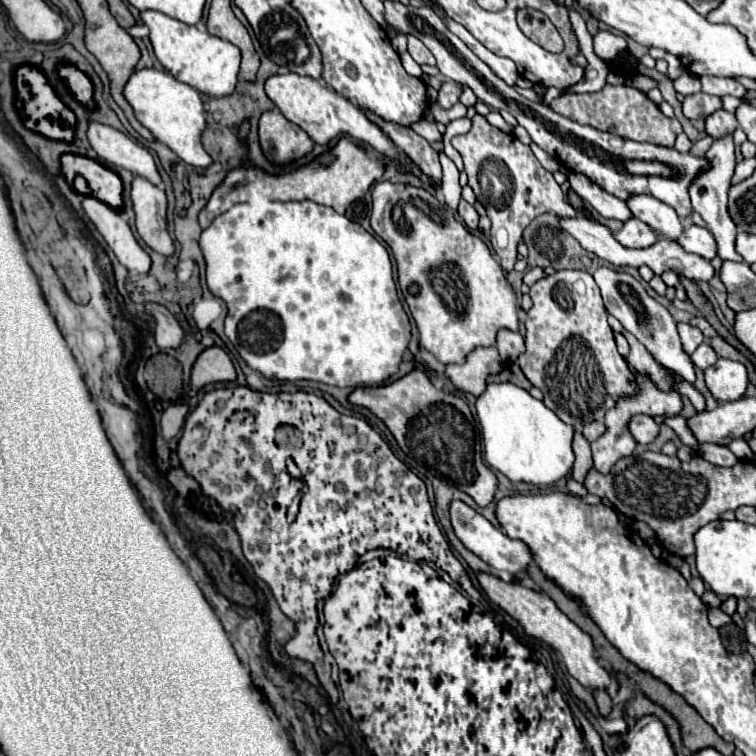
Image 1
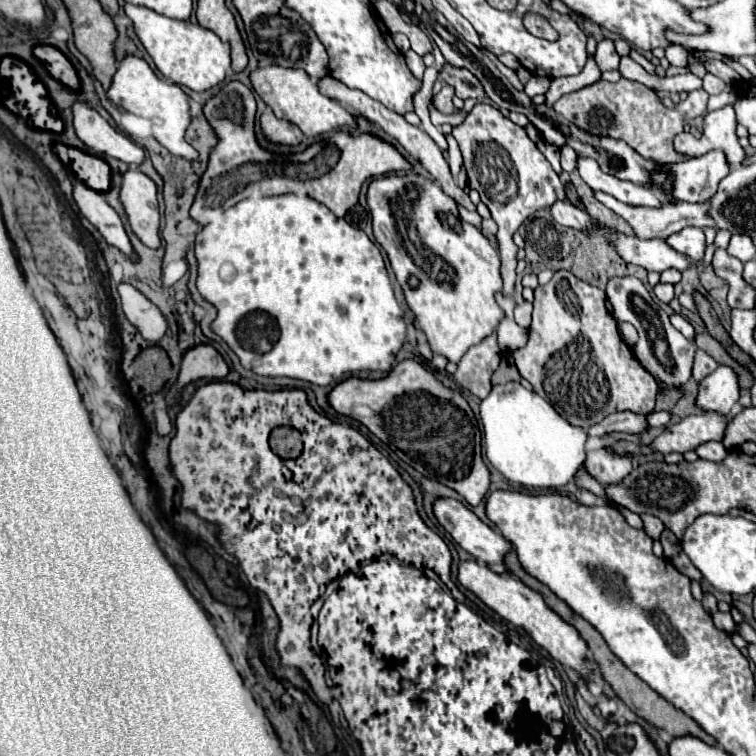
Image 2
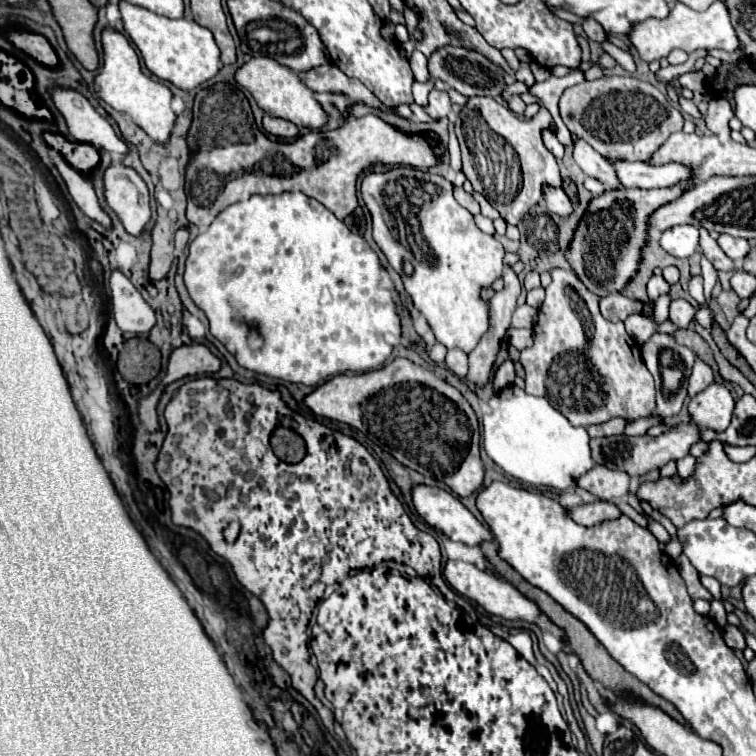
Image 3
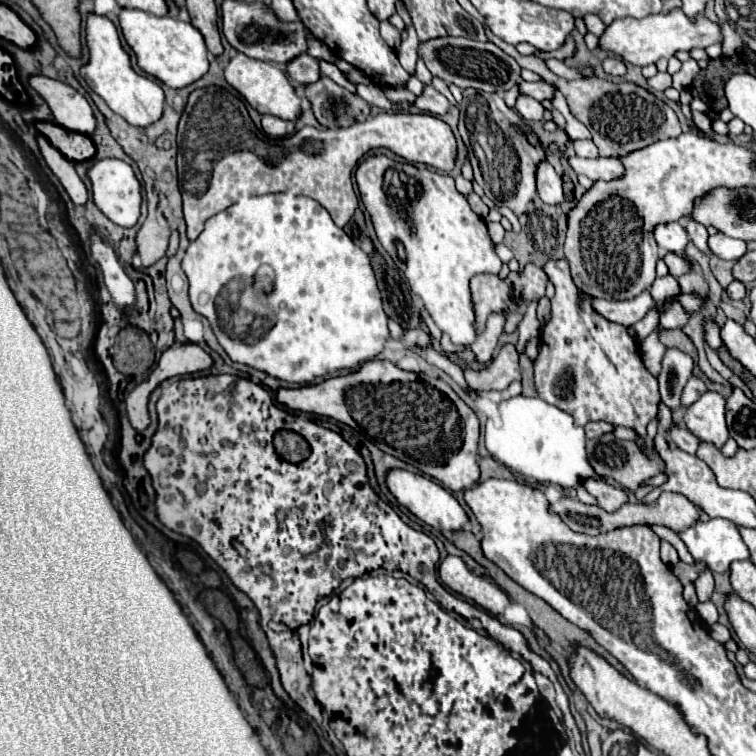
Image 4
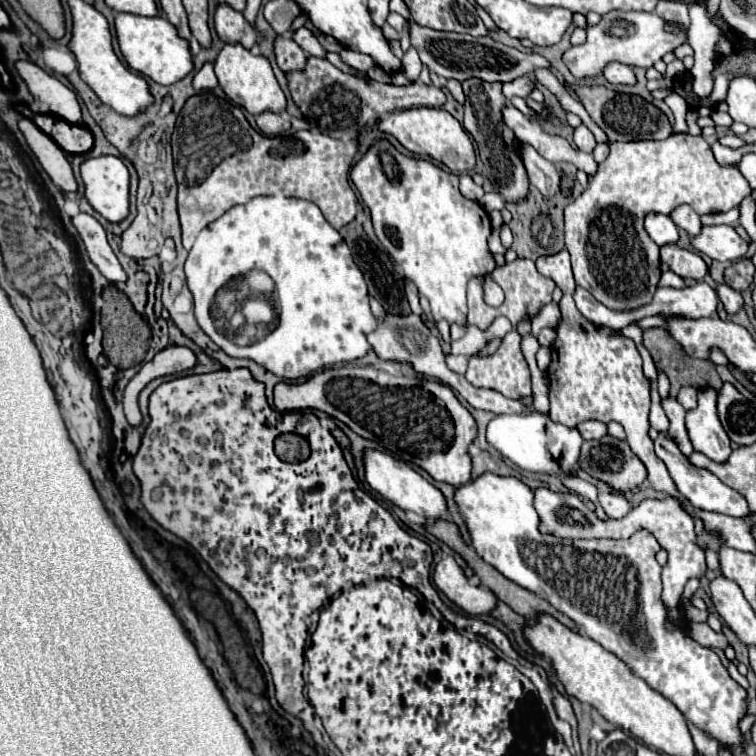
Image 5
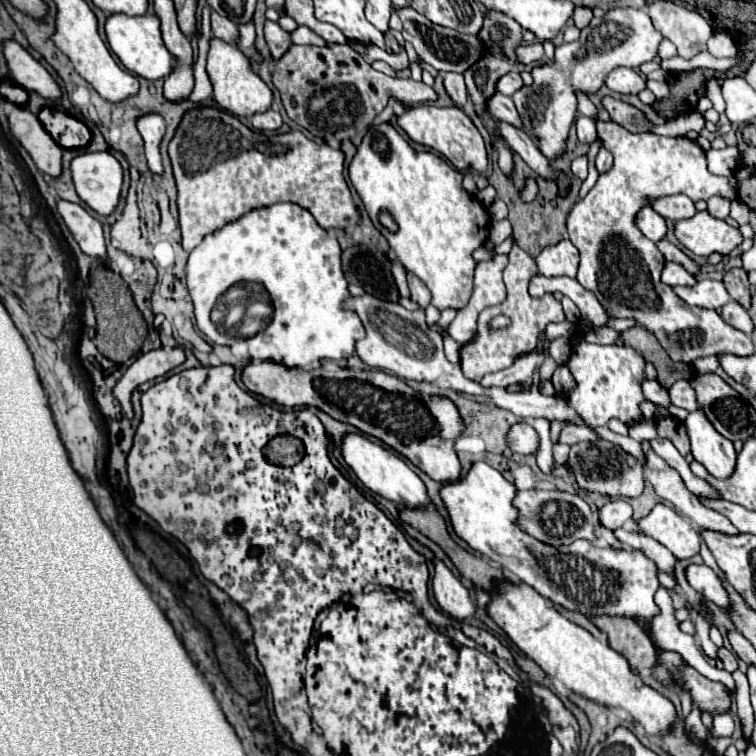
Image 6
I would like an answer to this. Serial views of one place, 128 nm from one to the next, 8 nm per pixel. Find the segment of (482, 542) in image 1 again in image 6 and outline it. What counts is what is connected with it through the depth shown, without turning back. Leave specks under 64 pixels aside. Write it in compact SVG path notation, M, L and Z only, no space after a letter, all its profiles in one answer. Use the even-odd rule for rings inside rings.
M346 434L342 444L342 454L348 466L356 472L356 476L362 480L366 488L380 494L386 500L396 502L400 508L424 508L430 502L424 482L408 468L408 464L402 458L392 454L388 448L370 442L362 434Z

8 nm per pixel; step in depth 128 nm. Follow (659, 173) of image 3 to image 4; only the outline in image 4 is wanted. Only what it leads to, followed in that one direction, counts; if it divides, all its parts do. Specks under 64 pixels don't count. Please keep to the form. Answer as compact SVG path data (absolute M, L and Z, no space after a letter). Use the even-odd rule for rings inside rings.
M570 158L570 166L576 174L586 174L590 180L618 180L624 176L624 166L616 158L596 158L596 160L584 160L584 158Z

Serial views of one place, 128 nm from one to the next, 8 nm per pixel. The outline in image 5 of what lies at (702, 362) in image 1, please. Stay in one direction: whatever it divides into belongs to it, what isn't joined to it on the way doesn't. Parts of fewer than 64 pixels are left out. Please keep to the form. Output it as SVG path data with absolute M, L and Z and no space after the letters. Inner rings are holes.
M686 386L686 388L680 390L680 394L678 394L676 400L678 400L686 410L692 410L692 408L696 408L696 394L698 394L696 388Z

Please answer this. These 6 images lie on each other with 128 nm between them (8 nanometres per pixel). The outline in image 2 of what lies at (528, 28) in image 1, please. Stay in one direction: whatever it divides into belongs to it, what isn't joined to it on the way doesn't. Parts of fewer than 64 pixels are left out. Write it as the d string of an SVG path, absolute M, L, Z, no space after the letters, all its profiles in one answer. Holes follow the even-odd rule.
M528 12L528 14L524 14L524 18L522 18L522 22L524 22L524 28L532 34L532 36L538 36L538 38L544 38L544 40L558 40L558 32L550 26L550 22L544 18L544 16L540 16L540 14L532 14L532 12Z

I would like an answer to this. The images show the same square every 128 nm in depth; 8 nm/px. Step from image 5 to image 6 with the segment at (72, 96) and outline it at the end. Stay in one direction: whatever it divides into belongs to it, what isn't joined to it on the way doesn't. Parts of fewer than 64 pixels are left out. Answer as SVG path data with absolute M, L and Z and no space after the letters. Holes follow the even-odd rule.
M18 42L4 44L4 56L12 74L12 80L28 92L36 92L46 100L58 100L62 96L60 86L48 74L48 70L36 62Z

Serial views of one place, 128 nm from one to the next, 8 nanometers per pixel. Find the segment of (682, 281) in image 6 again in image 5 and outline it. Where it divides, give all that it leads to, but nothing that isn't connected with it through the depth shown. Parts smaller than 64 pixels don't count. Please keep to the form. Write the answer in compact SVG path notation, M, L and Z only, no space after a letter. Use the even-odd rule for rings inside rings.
M668 270L668 272L664 272L664 274L662 274L662 278L660 278L658 286L670 286L670 288L684 288L684 280L682 280L682 278L678 276L678 274L674 274L672 270Z

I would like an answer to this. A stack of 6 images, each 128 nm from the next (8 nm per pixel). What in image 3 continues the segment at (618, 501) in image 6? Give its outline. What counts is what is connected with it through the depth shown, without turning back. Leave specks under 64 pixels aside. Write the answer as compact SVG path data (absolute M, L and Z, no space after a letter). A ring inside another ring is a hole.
M596 464L592 470L582 474L576 482L576 486L592 492L600 500L616 500L628 494L628 482L630 476L622 470L610 470L602 464Z

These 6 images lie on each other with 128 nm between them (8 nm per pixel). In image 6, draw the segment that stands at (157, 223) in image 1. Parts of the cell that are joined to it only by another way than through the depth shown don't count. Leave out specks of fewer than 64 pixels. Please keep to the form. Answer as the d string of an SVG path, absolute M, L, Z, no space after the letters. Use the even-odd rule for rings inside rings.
M86 152L72 160L72 180L78 196L100 216L116 210L122 190L122 166L110 152Z

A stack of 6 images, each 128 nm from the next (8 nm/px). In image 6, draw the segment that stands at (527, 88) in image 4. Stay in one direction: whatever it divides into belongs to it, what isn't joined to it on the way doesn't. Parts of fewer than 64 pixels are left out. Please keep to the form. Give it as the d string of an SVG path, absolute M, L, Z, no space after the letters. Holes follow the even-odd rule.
M512 70L512 72L508 72L506 76L502 76L500 80L498 80L498 92L502 92L502 94L506 94L506 96L512 96L514 92L518 92L520 88L524 86L524 82L522 82L522 78L520 78L520 72L518 70Z

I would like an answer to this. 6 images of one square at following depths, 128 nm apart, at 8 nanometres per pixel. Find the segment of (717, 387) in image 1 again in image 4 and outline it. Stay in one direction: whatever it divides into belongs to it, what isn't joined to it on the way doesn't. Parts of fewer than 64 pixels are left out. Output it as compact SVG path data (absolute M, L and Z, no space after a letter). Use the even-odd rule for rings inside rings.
M708 390L692 406L686 408L684 424L694 436L698 436L704 442L712 442L720 448L728 440L724 412L726 412L724 396Z

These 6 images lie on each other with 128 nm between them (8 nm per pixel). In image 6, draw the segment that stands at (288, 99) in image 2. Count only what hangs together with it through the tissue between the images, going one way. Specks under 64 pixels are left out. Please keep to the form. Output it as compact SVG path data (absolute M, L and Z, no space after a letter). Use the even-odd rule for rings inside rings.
M212 38L206 70L208 70L208 76L214 86L214 100L230 114L254 116L258 112L266 112L272 106L274 94L272 94L270 86L254 72L248 56L244 56L244 52L238 46L218 40L218 38Z

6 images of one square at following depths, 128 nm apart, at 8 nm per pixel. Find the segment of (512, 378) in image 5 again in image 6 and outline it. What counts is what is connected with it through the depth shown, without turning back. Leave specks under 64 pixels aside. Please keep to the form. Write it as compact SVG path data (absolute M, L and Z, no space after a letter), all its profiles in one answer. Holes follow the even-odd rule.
M514 248L510 250L510 262L504 268L504 284L508 288L508 298L492 308L484 308L478 316L478 332L474 336L474 340L470 340L470 344L464 344L460 348L460 362L462 362L462 372L466 378L480 382L482 376L496 372L496 370L504 370L508 366L514 364L516 358L530 354L536 346L536 336L540 330L546 328L546 324L550 322L562 322L565 315L561 302L556 300L553 294L544 294L542 298L532 298L528 294L530 278L538 273L537 265L533 258L530 258L524 250ZM498 314L506 314L510 316L512 324L506 330L494 332L488 328L488 322L498 316Z

